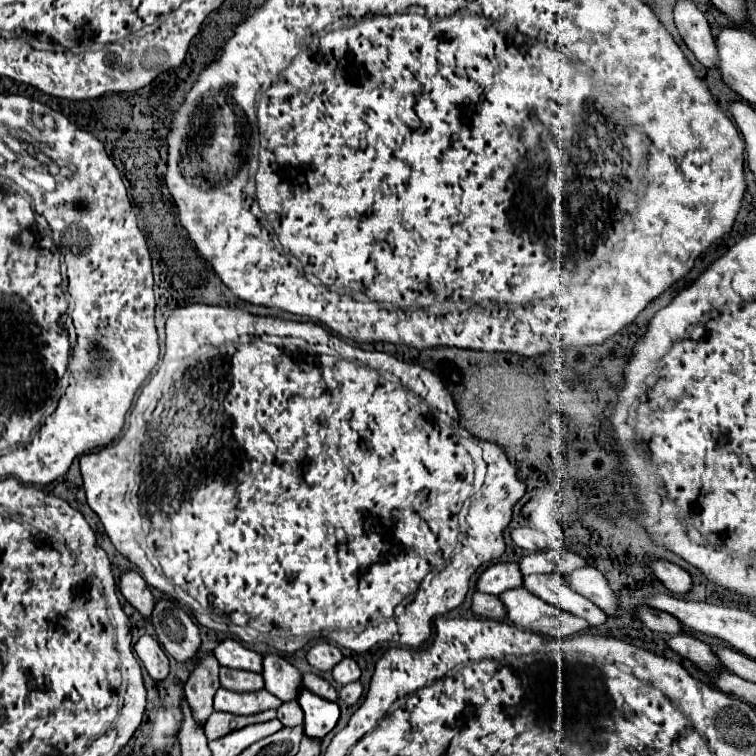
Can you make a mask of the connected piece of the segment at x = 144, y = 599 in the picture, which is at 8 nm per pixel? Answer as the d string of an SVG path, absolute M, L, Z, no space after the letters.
M137 570L121 572L119 590L121 590L121 594L125 596L125 600L129 604L133 604L145 618L149 618L155 598L153 598L147 582L141 578L141 574Z

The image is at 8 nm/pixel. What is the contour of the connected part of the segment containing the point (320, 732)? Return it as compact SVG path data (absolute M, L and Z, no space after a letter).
M307 688L299 690L297 702L305 712L305 734L311 738L323 738L339 720L337 702L325 702L325 698L311 694Z

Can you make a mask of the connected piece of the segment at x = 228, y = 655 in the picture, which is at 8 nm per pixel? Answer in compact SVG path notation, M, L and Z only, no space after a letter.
M227 638L223 640L213 654L217 656L221 666L229 668L239 668L239 670L251 670L251 672L261 672L261 654L245 648L239 640Z

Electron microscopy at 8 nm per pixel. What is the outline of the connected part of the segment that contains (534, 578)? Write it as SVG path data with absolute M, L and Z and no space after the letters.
M531 574L523 576L523 586L539 596L541 600L555 604L557 608L581 616L589 622L589 626L599 626L607 620L607 614L597 608L591 600L583 598L581 594L573 592L567 584L567 580L559 574Z

